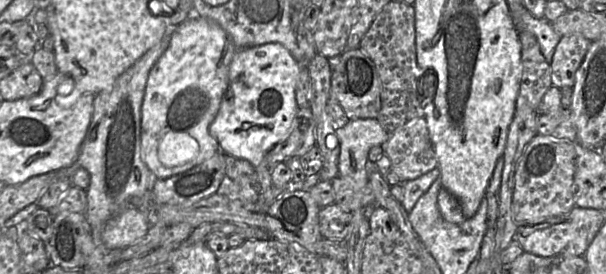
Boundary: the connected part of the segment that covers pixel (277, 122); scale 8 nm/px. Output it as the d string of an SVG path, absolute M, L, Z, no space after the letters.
M280 43L237 49L229 67L227 90L209 127L221 152L259 167L267 153L290 133L299 109L295 97L299 72L299 63Z

